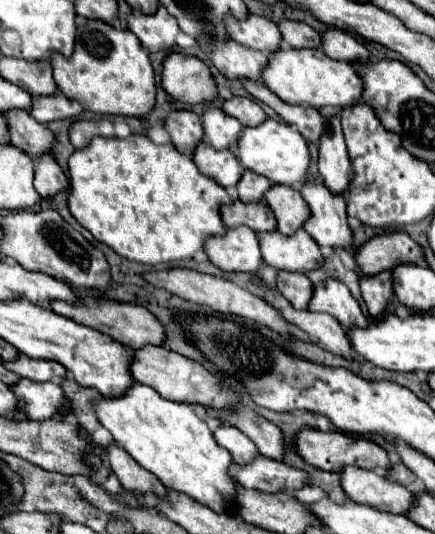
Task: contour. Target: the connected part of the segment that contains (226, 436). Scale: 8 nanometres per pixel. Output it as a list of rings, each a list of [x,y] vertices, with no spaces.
[[[219,425],[213,431],[213,435],[219,441],[219,445],[223,445],[233,455],[233,461],[237,465],[251,463],[259,455],[259,451],[255,449],[255,443],[249,437],[245,437],[245,433],[241,433],[231,425]]]

